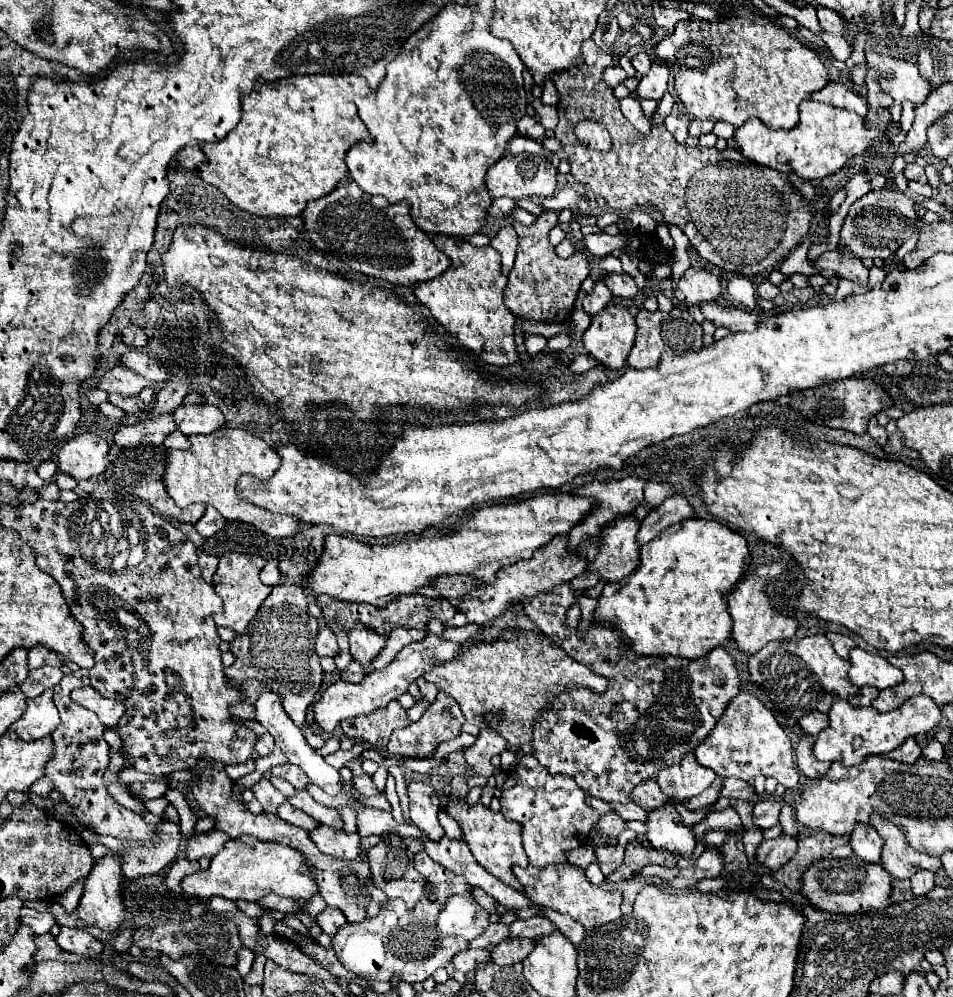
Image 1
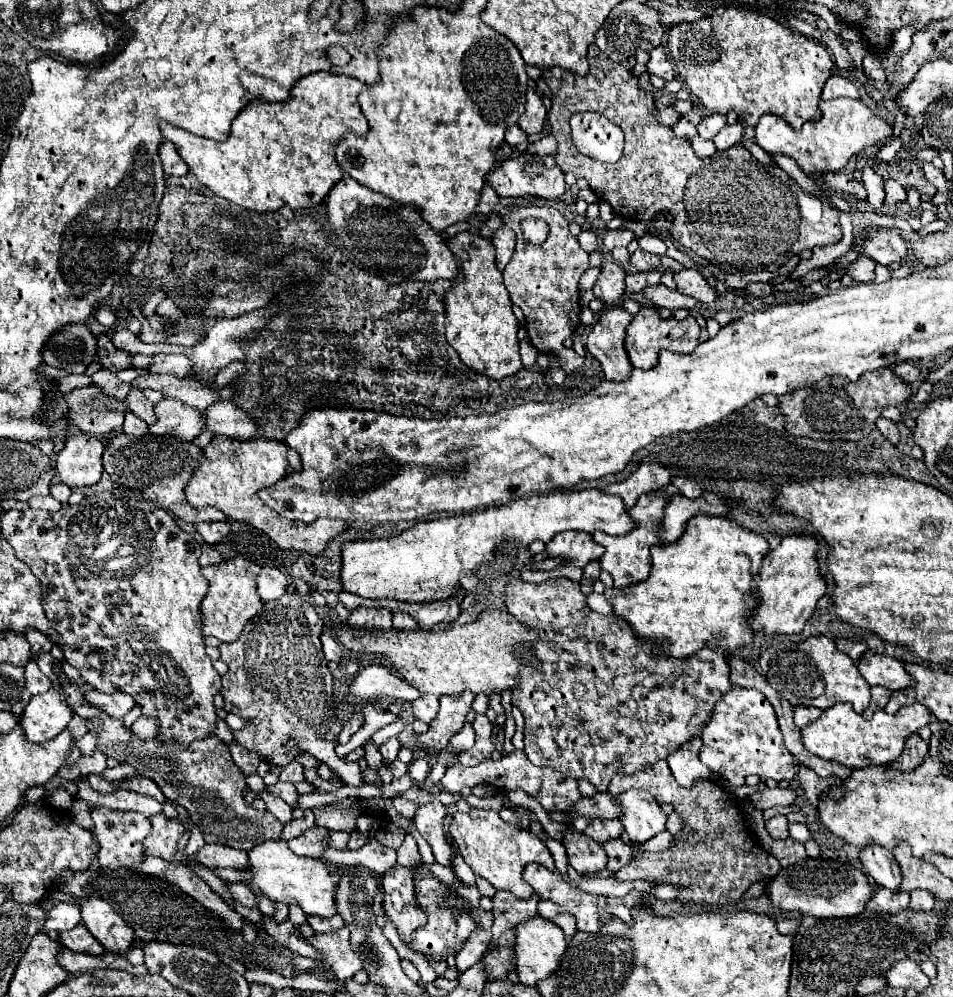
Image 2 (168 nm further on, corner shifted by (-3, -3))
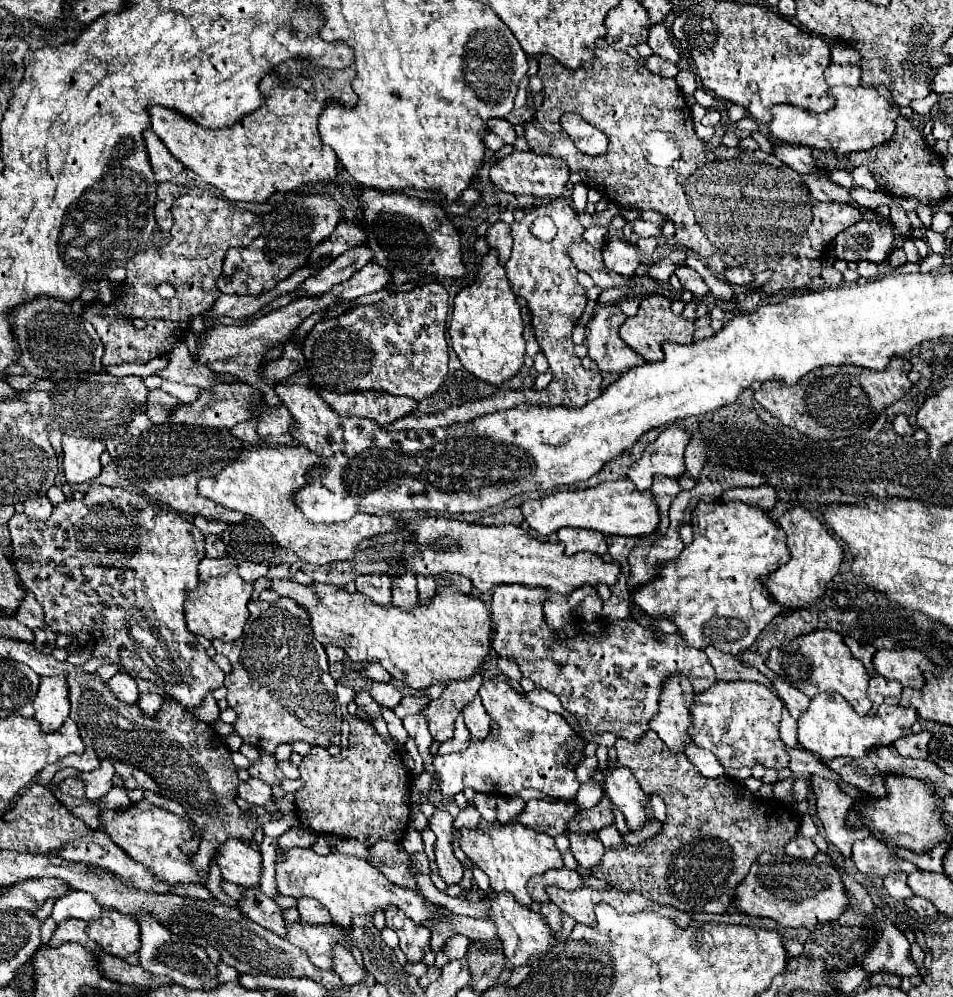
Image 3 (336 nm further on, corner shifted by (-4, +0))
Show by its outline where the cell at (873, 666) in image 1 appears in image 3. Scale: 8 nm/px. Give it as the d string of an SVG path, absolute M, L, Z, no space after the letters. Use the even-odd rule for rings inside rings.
M900 649L900 651L876 651L874 669L878 675L890 681L898 681L902 687L922 689L924 673L934 669L934 665L924 657L924 653L916 649Z

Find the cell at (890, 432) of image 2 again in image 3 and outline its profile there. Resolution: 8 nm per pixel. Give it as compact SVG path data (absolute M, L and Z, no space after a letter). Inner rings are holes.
M896 415L894 421L892 421L892 425L894 425L894 429L896 429L898 435L913 434L913 426L908 423L906 415Z

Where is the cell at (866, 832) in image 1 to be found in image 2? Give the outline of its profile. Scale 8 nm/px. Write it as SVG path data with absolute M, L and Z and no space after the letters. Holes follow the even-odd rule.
M873 846L873 848L865 848L859 858L861 858L867 874L871 876L871 880L877 886L887 888L891 892L899 892L901 870L891 852L885 852L885 848Z

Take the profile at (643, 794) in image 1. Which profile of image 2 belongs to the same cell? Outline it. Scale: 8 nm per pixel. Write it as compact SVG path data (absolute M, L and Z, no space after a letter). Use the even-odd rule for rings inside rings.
M657 760L655 764L651 764L645 772L635 772L630 776L624 776L618 773L613 776L613 782L609 786L611 794L621 794L629 788L643 788L647 792L651 792L655 796L657 802L669 802L673 804L674 810L681 816L683 820L683 832L681 835L674 837L674 846L669 848L669 852L643 852L639 858L631 860L625 868L622 868L615 874L617 880L623 882L627 880L653 880L653 882L661 882L661 884L673 884L681 890L681 894L675 898L679 904L707 904L707 906L733 906L739 902L739 898L743 896L743 892L763 880L763 878L771 878L779 872L781 864L775 856L771 856L761 842L757 840L757 836L749 830L745 814L743 814L743 806L739 804L739 800L729 794L729 790L721 784L715 784L713 780L699 780L697 784L693 784L691 788L679 786L667 766L667 760Z

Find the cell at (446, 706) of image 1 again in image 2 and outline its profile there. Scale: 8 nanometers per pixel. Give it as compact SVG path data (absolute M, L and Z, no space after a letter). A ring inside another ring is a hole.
M461 692L459 696L441 696L441 708L435 720L429 724L429 730L419 736L421 746L445 748L449 740L463 728L465 716L473 704L473 692Z

